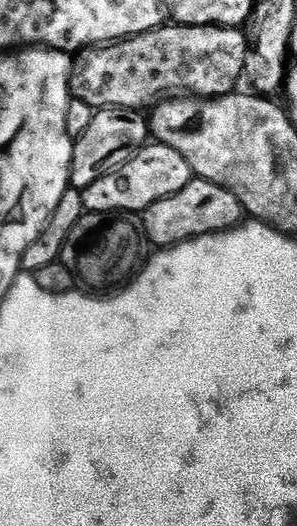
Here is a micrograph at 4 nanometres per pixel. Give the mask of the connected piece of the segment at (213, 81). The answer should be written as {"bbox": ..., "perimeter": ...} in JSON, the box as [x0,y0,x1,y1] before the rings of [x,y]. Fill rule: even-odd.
{"bbox":[70,23,245,111],"perimeter":[[[170,23],[125,41],[81,50],[72,61],[70,95],[95,111],[146,111],[159,104],[160,99],[226,97],[237,90],[243,78],[244,53],[245,35],[241,28]]]}

